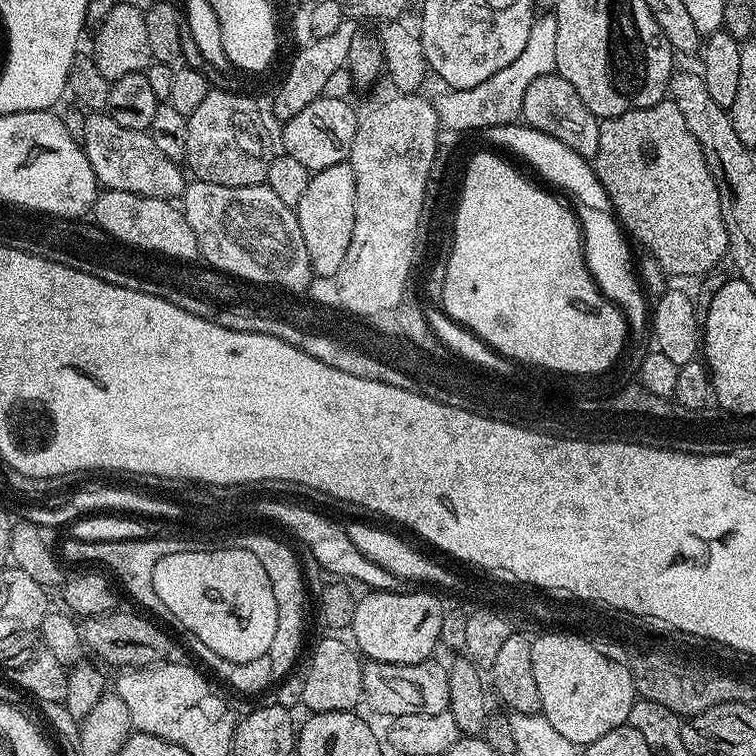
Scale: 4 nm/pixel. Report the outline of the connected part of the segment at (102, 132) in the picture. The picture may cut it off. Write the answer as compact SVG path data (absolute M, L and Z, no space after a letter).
M106 112L91 115L87 119L82 147L97 183L109 191L137 193L139 196L167 200L183 193L186 177L179 169L179 163L168 158L154 144L151 133L120 127Z

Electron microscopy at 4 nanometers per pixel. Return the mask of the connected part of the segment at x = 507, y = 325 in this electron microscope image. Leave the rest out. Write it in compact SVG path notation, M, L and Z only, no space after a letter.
M476 152L470 157L472 169L468 172L468 189L466 190L466 203L460 204L460 225L452 230L451 248L448 254L448 264L445 266L445 276L439 285L439 303L445 315L450 319L460 316L461 326L474 335L484 335L486 340L492 340L495 348L504 348L509 354L525 356L540 364L553 364L562 366L571 371L593 371L603 367L616 355L617 350L625 351L624 338L628 338L630 331L622 311L601 292L591 271L588 269L584 257L584 238L580 234L580 223L575 211L563 199L555 200L548 192L543 192L536 184L531 184L520 172L512 168L483 168L484 156Z

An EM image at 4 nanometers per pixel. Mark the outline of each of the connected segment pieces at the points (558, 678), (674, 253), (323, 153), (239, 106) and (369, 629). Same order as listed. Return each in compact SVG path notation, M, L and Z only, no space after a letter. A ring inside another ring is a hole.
M548 636L548 640L540 640L540 644L532 647L530 662L538 685L540 711L550 726L554 726L554 730L558 730L562 738L568 738L571 744L592 744L602 738L602 734L610 734L610 730L628 723L631 706L638 697L632 676L618 662L592 652L592 648L588 648L588 644L580 644L580 640L568 640L568 636Z
M671 98L659 100L654 106L635 108L621 116L607 117L600 125L598 154L594 161L598 182L609 196L625 233L644 247L643 251L663 266L672 276L703 277L711 273L716 263L728 255L726 222L722 222L722 206L718 186L706 166L702 146L690 134L682 110Z
M321 95L320 99L310 102L310 106L298 110L298 114L283 121L283 155L302 162L302 166L306 166L309 173L321 172L326 166L345 163L354 142L358 119L357 109L352 109L350 104L347 99L339 100Z
M208 91L198 110L188 115L186 164L192 167L191 175L197 180L226 186L265 183L268 178L268 160L264 156L264 136L260 133L260 112L256 109L255 102L248 96L239 96L236 92Z
M368 590L357 599L358 610L350 627L351 639L361 657L377 660L380 663L412 664L420 663L433 655L436 643L444 629L445 609L440 609L440 600L428 592L386 592L383 590Z

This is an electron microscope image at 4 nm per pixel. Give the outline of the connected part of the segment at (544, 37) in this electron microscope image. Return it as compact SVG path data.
M537 15L532 21L526 42L514 60L508 66L498 70L488 79L486 84L486 128L496 125L515 123L520 117L522 98L525 97L526 87L538 77L551 75L555 71L554 45L557 41L555 15Z

